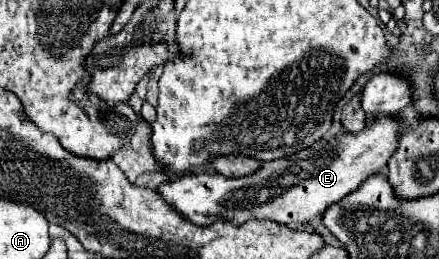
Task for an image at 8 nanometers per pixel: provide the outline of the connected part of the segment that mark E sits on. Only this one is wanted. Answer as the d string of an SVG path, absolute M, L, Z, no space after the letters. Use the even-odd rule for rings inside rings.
M375 117L363 133L341 131L335 137L323 137L309 149L293 157L263 163L249 177L223 177L219 173L183 175L163 183L157 191L187 221L209 225L213 221L231 221L241 225L249 219L269 219L277 223L307 223L319 217L329 205L355 191L365 177L379 173L399 145L399 121L393 117Z

